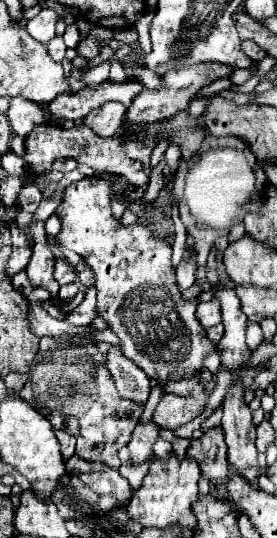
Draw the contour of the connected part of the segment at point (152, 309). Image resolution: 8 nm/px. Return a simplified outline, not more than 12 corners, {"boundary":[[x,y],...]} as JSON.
{"boundary":[[64,189],[56,245],[96,275],[96,311],[150,379],[198,377],[216,347],[172,247]]}

